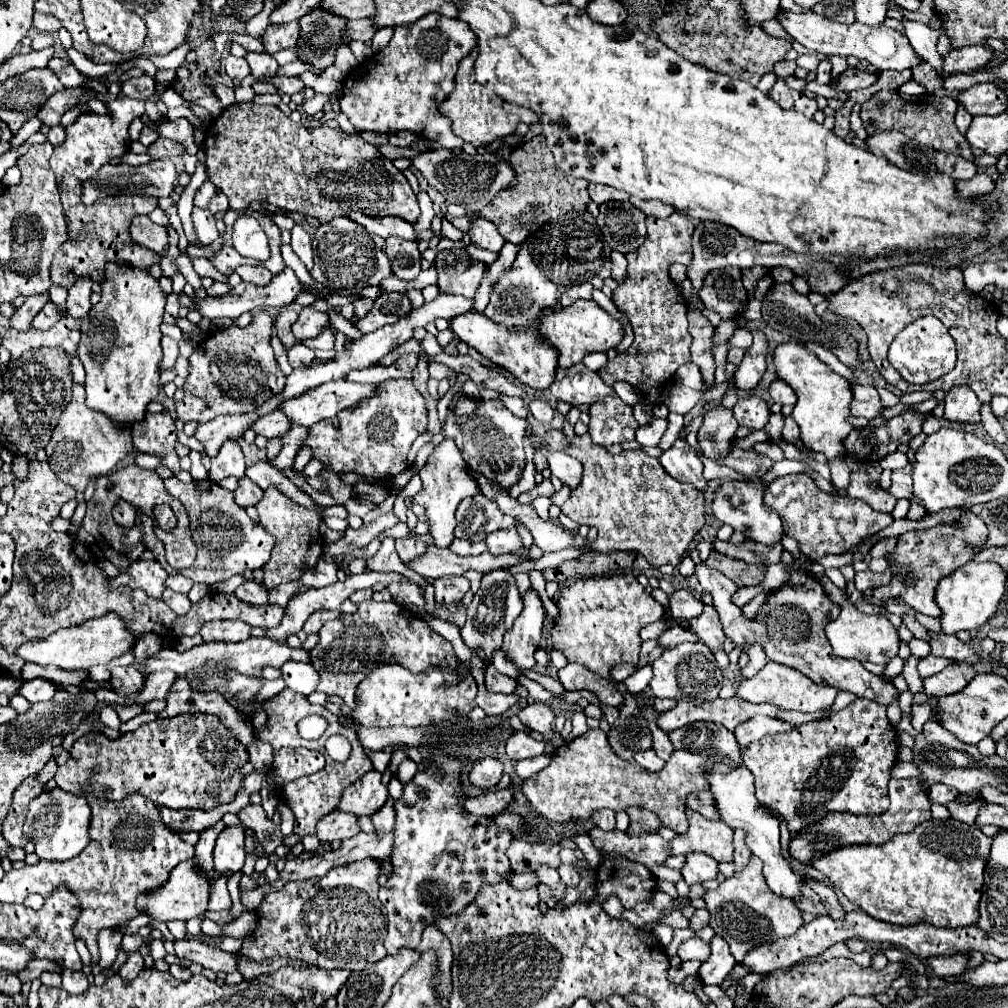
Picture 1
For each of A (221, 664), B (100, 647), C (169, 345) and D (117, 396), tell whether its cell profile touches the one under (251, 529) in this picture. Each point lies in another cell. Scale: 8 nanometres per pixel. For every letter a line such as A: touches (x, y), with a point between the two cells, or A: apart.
A: apart
B: apart
C: apart
D: apart

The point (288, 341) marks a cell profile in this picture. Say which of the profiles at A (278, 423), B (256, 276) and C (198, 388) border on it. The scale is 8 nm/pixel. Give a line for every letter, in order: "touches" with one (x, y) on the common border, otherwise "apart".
A: apart
B: apart
C: touches (272, 326)

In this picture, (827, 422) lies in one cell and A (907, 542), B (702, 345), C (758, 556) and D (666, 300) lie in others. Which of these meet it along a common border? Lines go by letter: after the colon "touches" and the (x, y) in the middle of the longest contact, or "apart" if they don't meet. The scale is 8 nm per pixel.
A: apart
B: apart
C: apart
D: apart

